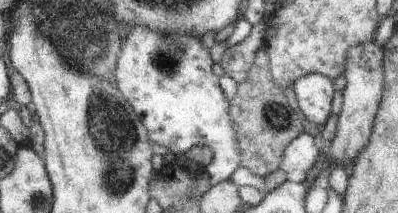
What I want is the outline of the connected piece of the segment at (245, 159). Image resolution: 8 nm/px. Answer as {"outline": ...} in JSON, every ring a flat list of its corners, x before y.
{"outline":[[266,46,258,49,255,54,254,64,249,70,248,76,237,85,236,96,229,102,229,117,240,148,242,167,247,168,253,175,265,177,279,170,285,148,303,131,302,120,305,116,299,109,294,110,286,95,278,88,270,72,270,61,266,52]]}

